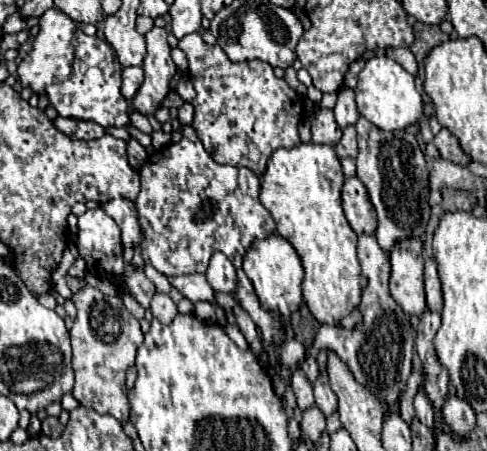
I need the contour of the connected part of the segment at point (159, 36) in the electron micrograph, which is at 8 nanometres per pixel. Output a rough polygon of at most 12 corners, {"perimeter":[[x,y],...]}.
{"perimeter":[[167,28],[145,34],[145,80],[133,108],[153,114],[175,74]]}

